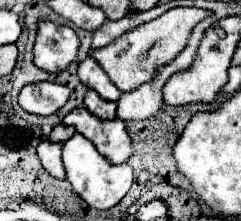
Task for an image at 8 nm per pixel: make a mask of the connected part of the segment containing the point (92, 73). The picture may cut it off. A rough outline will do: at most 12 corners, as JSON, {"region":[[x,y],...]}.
{"region":[[93,57],[79,63],[79,79],[107,101],[121,91]]}

